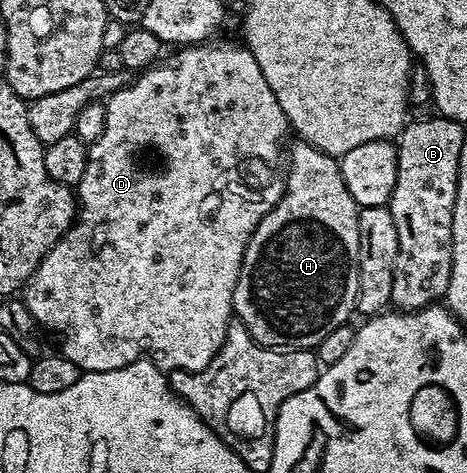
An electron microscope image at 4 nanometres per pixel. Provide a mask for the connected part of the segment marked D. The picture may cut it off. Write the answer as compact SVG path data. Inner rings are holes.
M194 44L184 47L180 51L178 58L162 61L151 70L138 73L135 80L130 81L128 86L124 86L119 92L115 92L104 103L107 112L107 124L103 128L103 136L99 136L99 140L95 140L89 146L89 159L87 160L87 172L83 172L83 180L75 188L75 197L79 203L79 213L72 226L69 227L67 233L61 237L59 242L51 248L49 255L39 264L39 268L32 276L30 276L27 285L23 290L23 301L25 306L31 312L34 323L38 327L42 326L45 330L50 330L57 337L56 349L67 360L71 360L71 364L78 366L83 372L98 374L99 372L111 372L123 368L127 364L131 364L140 358L148 358L158 363L162 371L170 370L191 370L199 371L207 368L207 364L211 364L211 360L219 352L219 348L225 339L225 333L229 327L231 319L234 317L233 312L233 293L235 292L235 284L237 277L241 271L241 261L245 255L247 244L251 240L251 236L255 232L255 228L263 220L263 216L267 212L271 212L271 208L283 196L285 191L285 175L286 167L283 165L283 146L281 150L281 141L285 138L285 133L290 133L291 127L287 116L283 112L283 108L279 108L279 100L275 100L275 94L271 92L271 88L267 85L267 80L263 77L263 72L259 72L259 64L255 60L255 56L244 45L238 46L209 46L213 44Z

